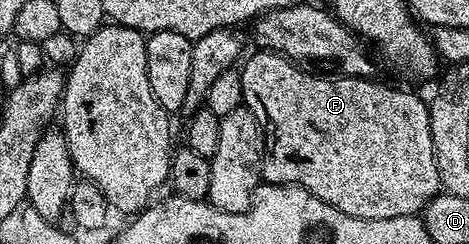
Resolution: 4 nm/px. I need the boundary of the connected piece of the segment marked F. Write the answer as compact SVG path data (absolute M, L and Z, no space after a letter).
M255 51L255 54L242 62L239 74L241 75L241 91L243 104L253 115L257 115L259 124L263 126L265 138L265 152L263 154L262 180L268 185L299 185L308 189L317 199L337 207L345 215L353 215L361 219L393 219L394 217L413 217L422 214L428 203L440 192L441 182L439 168L435 158L435 148L431 138L431 111L426 100L422 101L415 93L406 93L403 89L394 89L391 85L382 85L376 79L365 77L318 77L315 73L306 73L306 68L300 67L287 57L280 57L270 51Z

